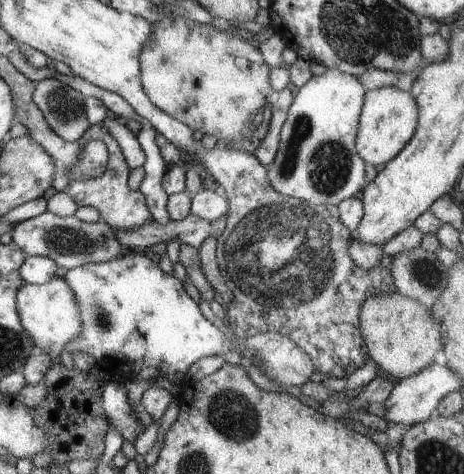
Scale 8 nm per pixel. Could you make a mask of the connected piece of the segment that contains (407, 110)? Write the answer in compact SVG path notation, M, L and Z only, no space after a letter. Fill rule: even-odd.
M385 86L365 92L365 101L359 116L359 129L355 138L358 156L365 163L381 168L398 156L410 142L419 121L419 106L416 97L409 90Z

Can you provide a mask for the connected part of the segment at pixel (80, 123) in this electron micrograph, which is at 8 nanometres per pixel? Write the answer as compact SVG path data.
M55 78L41 80L33 92L34 102L46 122L65 141L77 141L91 126L86 119L84 98Z

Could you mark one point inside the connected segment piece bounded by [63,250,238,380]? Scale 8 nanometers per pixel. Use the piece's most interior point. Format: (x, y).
(131, 311)

